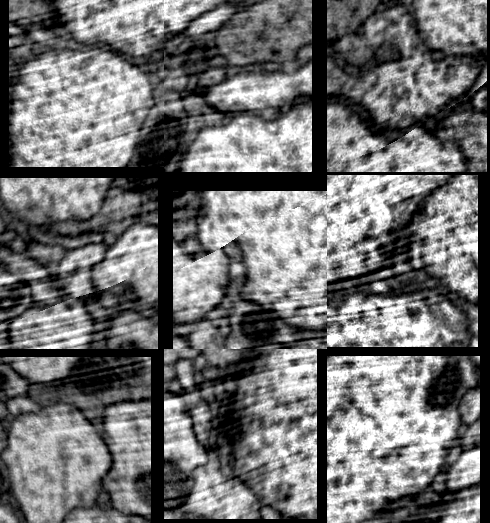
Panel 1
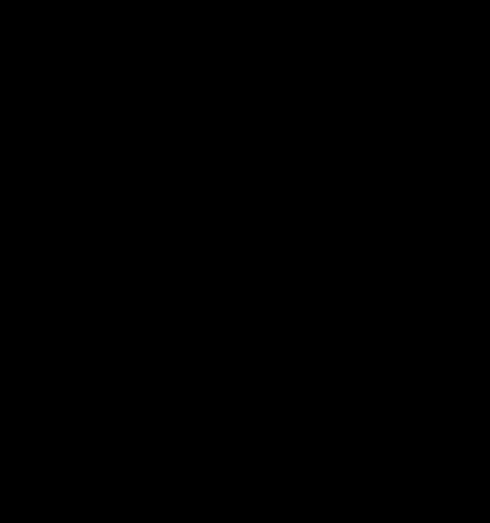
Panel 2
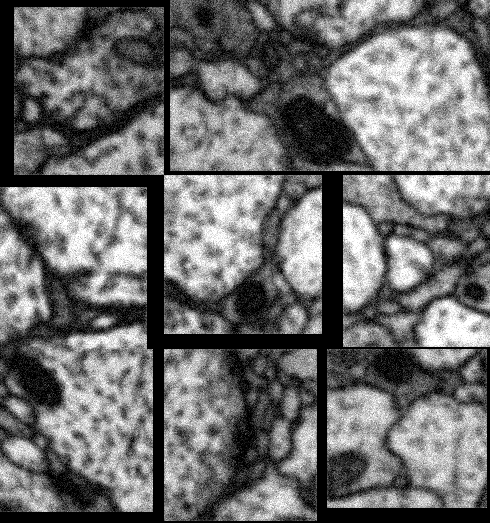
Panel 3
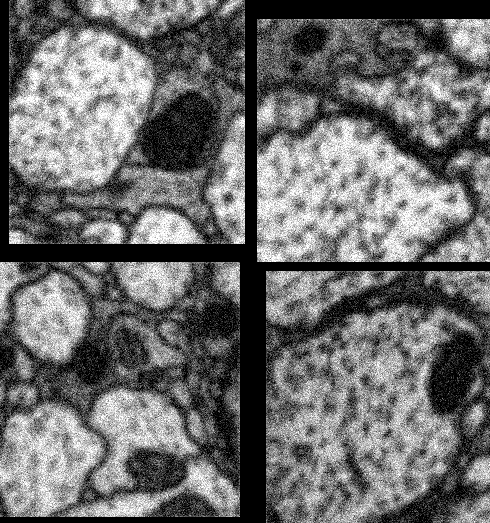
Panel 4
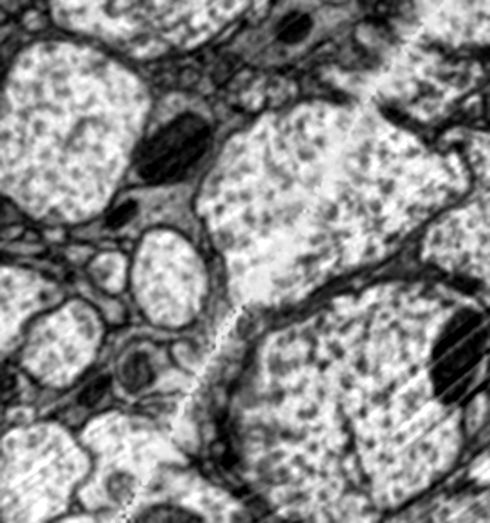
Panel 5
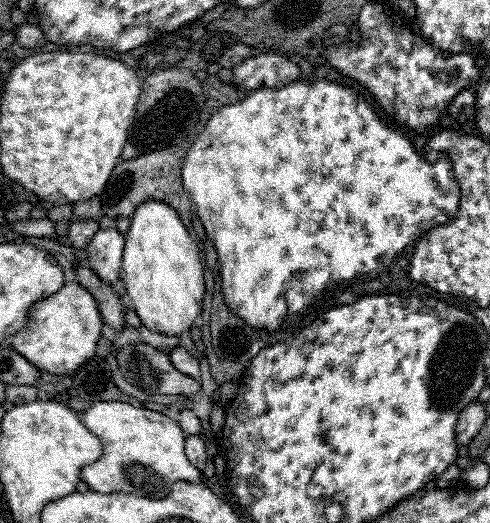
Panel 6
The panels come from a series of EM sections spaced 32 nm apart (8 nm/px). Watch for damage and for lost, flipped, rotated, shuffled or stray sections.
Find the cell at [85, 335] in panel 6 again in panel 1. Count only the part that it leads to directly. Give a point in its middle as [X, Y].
[48, 340]

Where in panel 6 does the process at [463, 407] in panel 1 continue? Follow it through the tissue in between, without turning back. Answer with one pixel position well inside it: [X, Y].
[472, 418]

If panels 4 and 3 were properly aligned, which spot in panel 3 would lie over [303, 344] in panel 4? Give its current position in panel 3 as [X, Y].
[202, 316]

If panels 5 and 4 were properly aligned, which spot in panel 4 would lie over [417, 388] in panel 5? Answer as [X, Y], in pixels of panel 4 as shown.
[417, 402]

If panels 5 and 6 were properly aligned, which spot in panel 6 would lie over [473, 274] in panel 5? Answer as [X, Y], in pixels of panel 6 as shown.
[466, 291]

